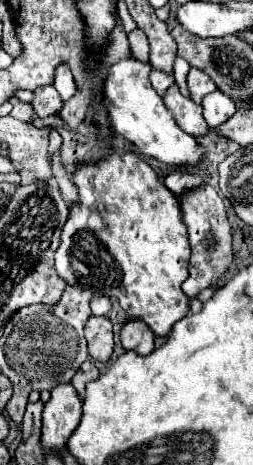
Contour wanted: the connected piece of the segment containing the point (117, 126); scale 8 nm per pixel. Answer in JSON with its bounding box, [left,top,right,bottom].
[103,58,203,166]

